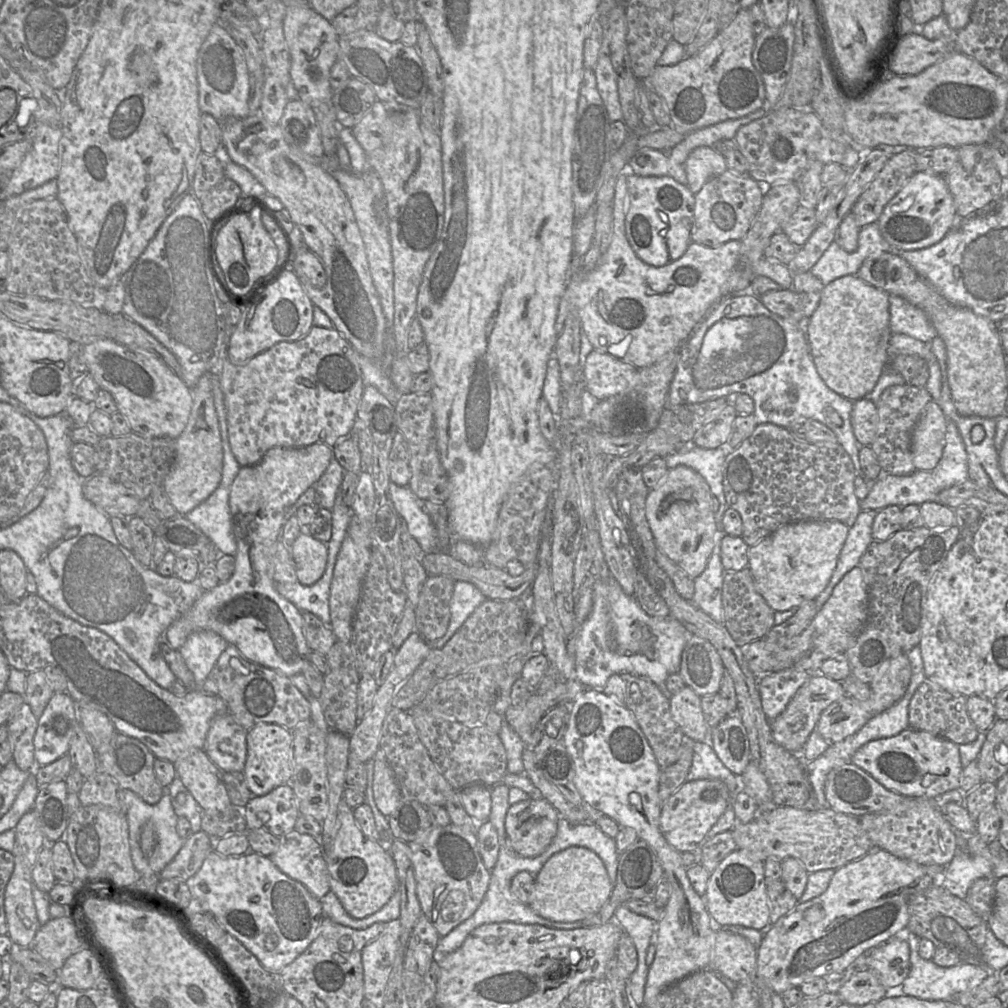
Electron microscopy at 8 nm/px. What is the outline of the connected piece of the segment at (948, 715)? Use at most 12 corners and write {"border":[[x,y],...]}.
{"border":[[925,679],[908,707],[909,728],[968,744],[979,731],[968,696]]}

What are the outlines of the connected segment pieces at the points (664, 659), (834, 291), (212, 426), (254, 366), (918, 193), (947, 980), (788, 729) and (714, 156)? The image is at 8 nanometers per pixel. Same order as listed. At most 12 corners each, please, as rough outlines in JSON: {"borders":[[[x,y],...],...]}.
{"borders":[[[596,577],[574,677],[650,679],[670,700],[691,634]],[[846,275],[805,321],[819,376],[853,402],[888,365],[887,292]],[[210,374],[163,481],[186,515],[219,486],[223,448]],[[312,326],[223,361],[231,451],[333,448],[356,431],[357,353]],[[915,172],[877,224],[903,250],[955,226],[944,175]],[[906,933],[910,971],[904,995],[953,999],[978,986],[990,969],[959,963],[941,967],[919,955],[920,939]],[[811,674],[770,722],[775,741],[801,752],[824,709],[846,693]],[[711,146],[691,151],[685,162],[695,195],[727,169],[725,158]]]}

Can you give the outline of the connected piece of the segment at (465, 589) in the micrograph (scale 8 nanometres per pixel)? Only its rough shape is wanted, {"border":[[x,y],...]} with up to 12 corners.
{"border":[[455,581],[451,617],[442,638],[428,642],[442,649],[487,599],[472,583]]}

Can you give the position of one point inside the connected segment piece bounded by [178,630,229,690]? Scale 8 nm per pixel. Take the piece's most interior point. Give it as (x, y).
(201, 650)

